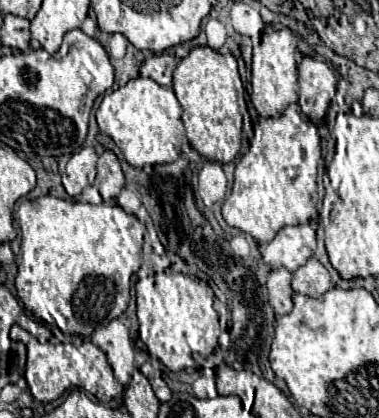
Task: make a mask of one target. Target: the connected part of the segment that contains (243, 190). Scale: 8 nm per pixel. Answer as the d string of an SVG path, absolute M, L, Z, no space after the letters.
M290 105L280 119L259 117L254 124L254 137L248 153L236 163L234 185L230 197L222 205L224 221L256 239L256 243L270 243L274 235L286 225L302 225L316 213L316 159L320 159L320 135L316 125L302 115L298 105Z

